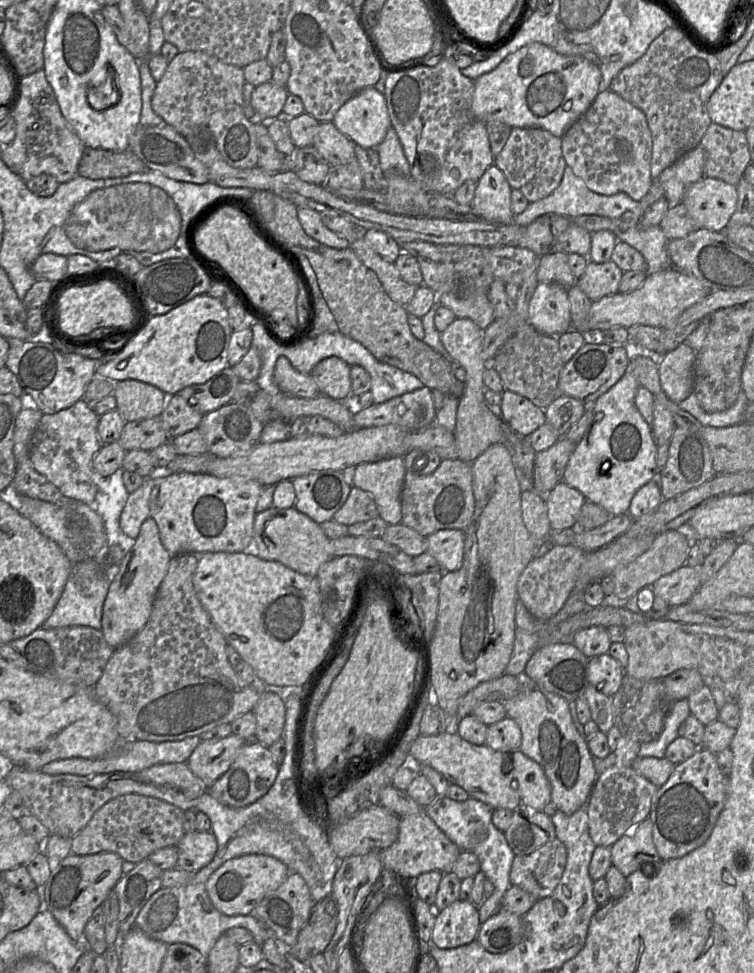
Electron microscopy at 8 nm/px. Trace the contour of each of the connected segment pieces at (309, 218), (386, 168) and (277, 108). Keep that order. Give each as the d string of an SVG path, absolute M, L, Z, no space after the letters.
M298 208L298 219L306 234L321 244L335 249L344 249L350 246L347 239L323 224L319 212L309 208Z
M392 126L388 129L384 140L376 147L376 150L379 155L381 169L383 170L383 172L385 172L385 178L386 174L390 174L390 172L398 172L405 177L411 176L410 166L404 155L403 147L395 129Z
M272 81L255 87L251 96L251 105L267 128L270 120L283 118L283 106L288 94L286 87L276 85Z

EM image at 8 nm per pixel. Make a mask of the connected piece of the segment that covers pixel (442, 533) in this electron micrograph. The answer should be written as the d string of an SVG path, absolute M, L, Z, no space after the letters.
M441 529L426 537L427 553L432 555L442 572L461 569L464 558L465 532L460 529Z

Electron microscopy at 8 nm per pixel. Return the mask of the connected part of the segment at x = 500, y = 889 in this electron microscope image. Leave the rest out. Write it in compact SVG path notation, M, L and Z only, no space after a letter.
M438 796L432 804L424 809L440 830L461 851L472 852L478 857L480 871L493 883L493 894L478 907L480 924L484 923L502 907L503 896L511 886L509 874L515 857L507 843L504 832L498 830L492 822L493 808L472 797L459 802L448 796Z

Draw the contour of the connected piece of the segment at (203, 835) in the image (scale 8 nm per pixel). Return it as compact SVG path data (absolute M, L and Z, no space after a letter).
M212 831L185 833L176 845L178 860L175 868L196 873L207 866L217 852L217 839Z

